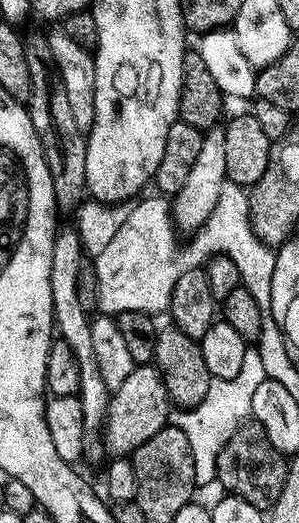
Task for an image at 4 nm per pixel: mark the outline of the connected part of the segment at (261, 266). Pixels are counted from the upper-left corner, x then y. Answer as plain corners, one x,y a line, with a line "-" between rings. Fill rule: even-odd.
233,184
233,201
217,201
214,207
217,217
208,217
207,227
200,227
188,238
186,245
177,242
178,230
174,225
167,225
167,219
137,219
126,212
122,225
111,238
101,254
93,261
93,270
97,276
96,308
102,314
116,315
127,311
148,313
150,315
164,314
171,303
171,291
175,289
175,279
192,269
200,269
217,254
227,256
235,263
240,273
240,284
254,296
259,311
265,315
271,307
271,275
275,275
276,252
270,246
264,245
255,235
249,222
249,195
246,192
239,195

